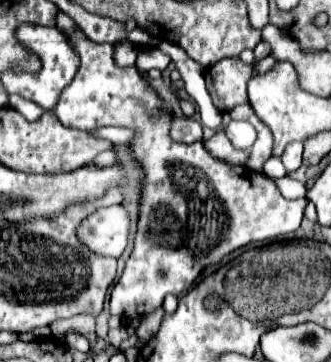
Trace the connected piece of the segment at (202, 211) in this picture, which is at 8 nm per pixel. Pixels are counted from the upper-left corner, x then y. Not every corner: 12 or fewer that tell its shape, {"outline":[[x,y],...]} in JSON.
{"outline":[[63,35],[81,65],[63,125],[135,129],[145,169],[127,321],[205,267],[299,227],[307,197],[171,141],[171,115],[113,45]]}

